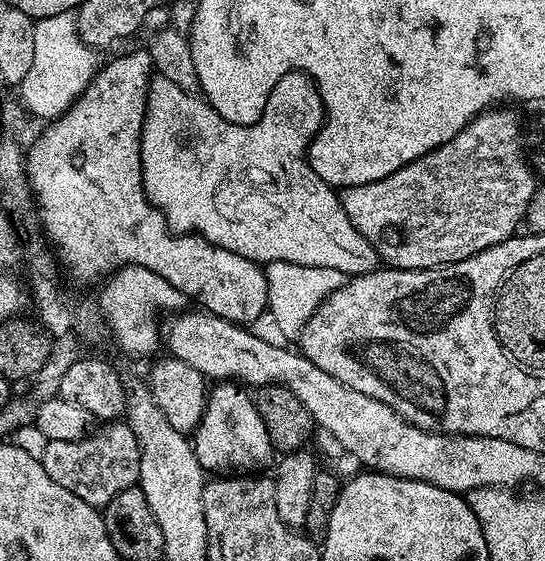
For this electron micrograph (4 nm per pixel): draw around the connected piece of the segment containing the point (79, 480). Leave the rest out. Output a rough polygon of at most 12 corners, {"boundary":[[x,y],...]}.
{"boundary":[[122,421],[52,440],[52,481],[102,509],[137,484],[139,449]]}

